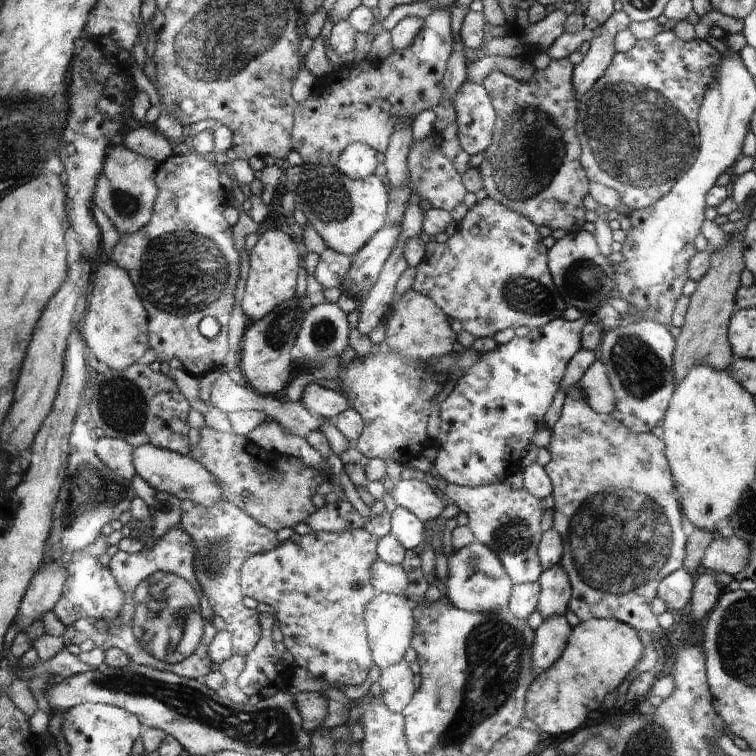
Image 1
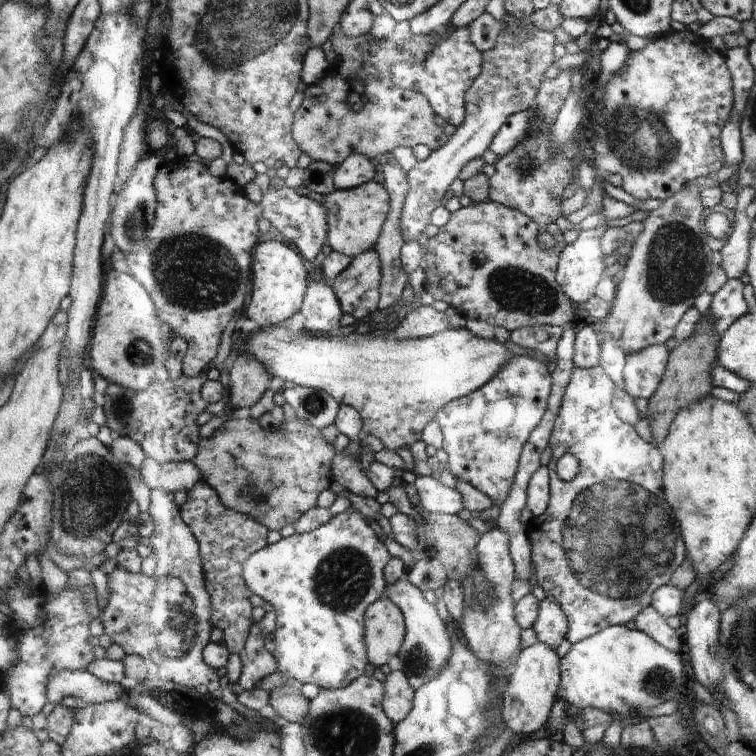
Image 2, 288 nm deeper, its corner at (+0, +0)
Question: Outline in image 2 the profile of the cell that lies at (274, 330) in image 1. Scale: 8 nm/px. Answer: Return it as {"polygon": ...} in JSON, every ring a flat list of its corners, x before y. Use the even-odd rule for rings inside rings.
{"polygon":[[243,350,231,370,231,402,235,406,255,406,267,394,271,378,273,374]]}

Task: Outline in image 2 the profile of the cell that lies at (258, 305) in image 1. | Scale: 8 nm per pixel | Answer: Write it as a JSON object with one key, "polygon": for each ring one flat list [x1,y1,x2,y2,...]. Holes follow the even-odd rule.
{"polygon":[[267,240,261,242,255,248,255,260,253,260,253,292,249,306,245,310,245,318,253,320,257,326,273,326,281,324,283,320,291,318,293,314,299,314,303,296,307,292,307,262,297,254,297,250,289,248,289,244,279,240]]}

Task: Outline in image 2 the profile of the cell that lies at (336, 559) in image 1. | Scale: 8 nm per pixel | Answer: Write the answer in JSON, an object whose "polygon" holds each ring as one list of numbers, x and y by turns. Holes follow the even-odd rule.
{"polygon":[[359,512,337,514,319,530,283,538,245,560,243,576,249,590,253,596,273,604,277,610,279,620,275,630,275,658,279,662,279,670,297,680,297,686,313,684,321,690,341,690,365,676,365,668,371,664,365,618,369,608,383,598,385,564,389,564,387,550,381,544,381,538,377,538,375,530,369,526,367,518]]}

